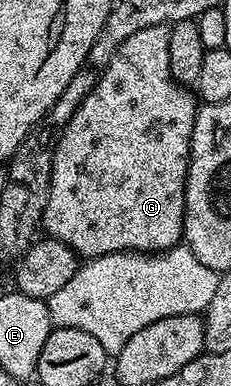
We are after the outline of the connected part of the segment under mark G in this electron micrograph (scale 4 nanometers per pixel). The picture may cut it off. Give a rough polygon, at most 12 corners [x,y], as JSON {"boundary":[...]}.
{"boundary":[[170,26],[117,49],[53,148],[78,258],[185,236],[199,101]]}

